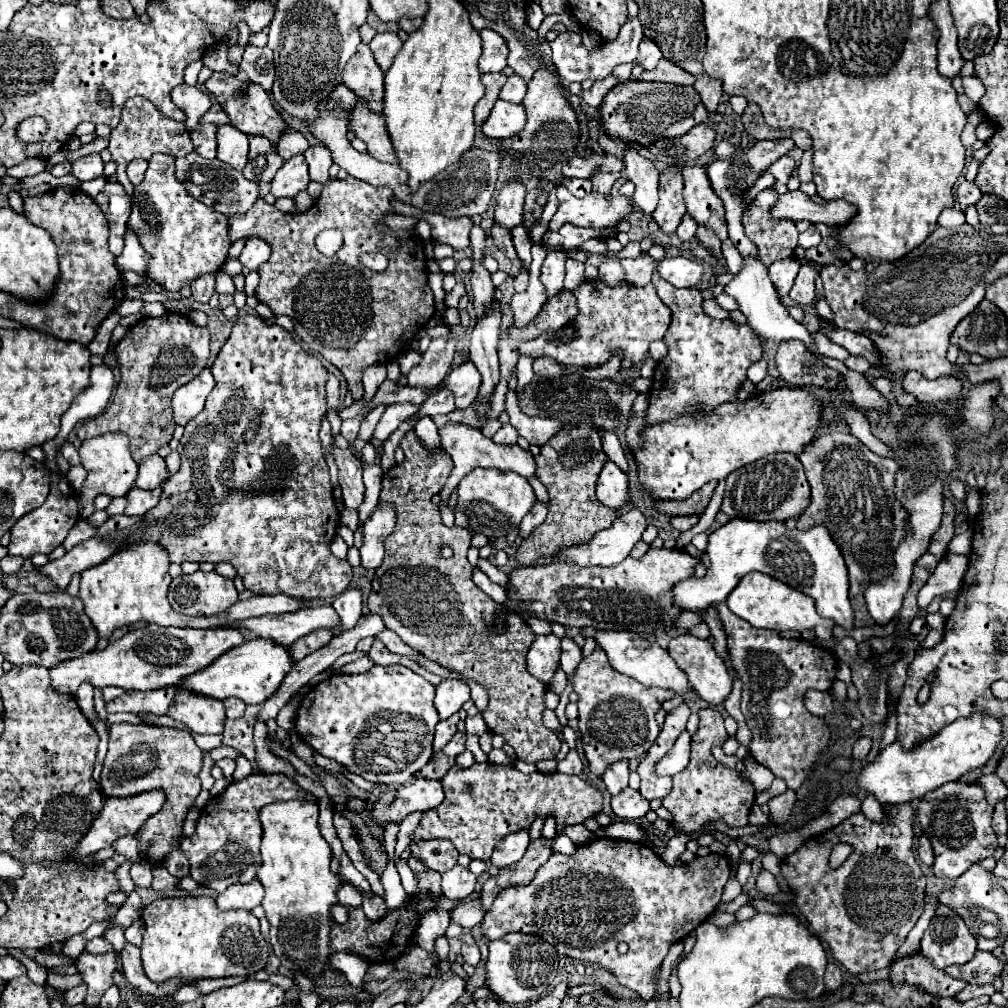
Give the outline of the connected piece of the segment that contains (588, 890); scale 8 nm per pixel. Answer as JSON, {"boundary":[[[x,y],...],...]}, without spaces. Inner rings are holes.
{"boundary":[[[600,838],[592,840],[590,844],[578,846],[574,856],[552,854],[548,862],[540,866],[540,872],[536,872],[532,884],[524,888],[506,888],[504,892],[500,892],[490,912],[486,912],[482,920],[482,932],[488,940],[498,940],[508,932],[524,932],[540,936],[548,942],[564,942],[562,946],[556,944],[558,954],[598,964],[600,968],[610,970],[622,986],[638,992],[644,1000],[650,1000],[656,992],[654,976],[664,956],[668,954],[668,948],[674,942],[684,940],[716,910],[728,876],[730,858],[726,854],[710,852],[704,858],[696,856],[688,864],[668,866],[646,844]],[[618,942],[626,942],[630,946],[626,956],[618,954]]]}

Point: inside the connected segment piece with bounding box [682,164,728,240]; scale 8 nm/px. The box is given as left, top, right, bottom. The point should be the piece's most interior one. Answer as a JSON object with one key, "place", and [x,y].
{"place":[704,206]}

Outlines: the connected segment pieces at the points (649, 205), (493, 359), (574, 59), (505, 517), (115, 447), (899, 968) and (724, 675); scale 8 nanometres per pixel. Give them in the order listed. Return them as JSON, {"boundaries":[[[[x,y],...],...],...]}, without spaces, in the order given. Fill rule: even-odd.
{"boundaries":[[[[628,146],[624,150],[624,166],[628,180],[636,186],[632,196],[636,208],[644,214],[652,214],[658,204],[658,176],[660,172],[654,168],[652,160],[640,154],[638,146]]],[[[492,304],[492,312],[480,320],[472,330],[470,340],[470,360],[476,364],[478,372],[482,374],[482,386],[478,392],[478,412],[486,412],[486,400],[488,394],[492,394],[492,388],[496,386],[496,380],[500,378],[498,368],[498,356],[496,356],[496,344],[500,340],[500,304]]],[[[638,18],[630,20],[624,24],[624,28],[620,28],[620,34],[614,42],[606,42],[602,44],[598,50],[594,52],[588,52],[580,40],[580,34],[576,32],[566,32],[566,34],[560,34],[556,40],[550,42],[552,46],[552,64],[556,66],[560,78],[566,82],[566,84],[572,84],[572,82],[582,82],[582,80],[592,80],[592,82],[598,82],[598,80],[604,80],[606,76],[612,74],[612,70],[618,66],[618,64],[624,64],[624,62],[636,62],[636,54],[638,54],[638,44],[642,40],[642,24]]],[[[474,468],[468,476],[464,476],[458,484],[458,506],[468,514],[470,526],[484,536],[504,538],[514,532],[520,520],[532,510],[536,504],[536,496],[532,486],[514,472],[496,472],[486,468]]],[[[108,432],[104,436],[84,440],[80,446],[80,460],[82,460],[82,466],[88,470],[88,478],[78,492],[78,504],[80,504],[80,516],[82,518],[92,516],[94,498],[98,494],[108,494],[110,498],[116,498],[116,496],[124,496],[134,486],[138,466],[132,460],[130,440],[124,432]]],[[[922,952],[896,960],[890,966],[890,982],[894,986],[898,984],[922,986],[924,992],[938,996],[938,998],[956,996],[966,986],[962,980],[954,980],[946,976],[944,970],[934,968],[932,960],[926,958]]],[[[684,634],[684,636],[672,638],[672,640],[670,640],[668,654],[674,658],[674,662],[678,664],[678,668],[680,668],[682,672],[686,672],[692,690],[694,690],[704,702],[708,702],[708,704],[712,704],[712,706],[724,704],[724,700],[726,700],[728,694],[732,692],[732,678],[730,678],[730,674],[728,674],[728,668],[726,668],[724,660],[716,654],[714,646],[712,646],[708,640],[700,640],[700,638],[696,638],[696,636],[692,636],[692,634]]]]}

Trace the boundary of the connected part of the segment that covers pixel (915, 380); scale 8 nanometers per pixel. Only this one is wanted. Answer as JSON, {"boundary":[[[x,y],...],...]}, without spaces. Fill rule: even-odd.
{"boundary":[[[906,372],[902,388],[916,396],[918,402],[952,402],[952,396],[962,394],[962,384],[954,376],[938,376],[928,380],[918,372]]]}

